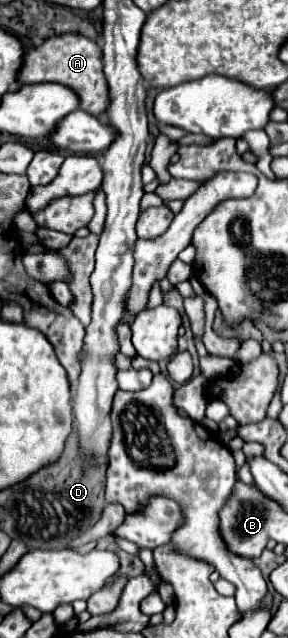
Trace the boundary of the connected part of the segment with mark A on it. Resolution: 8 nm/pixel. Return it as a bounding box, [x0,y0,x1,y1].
[20,34,110,118]

